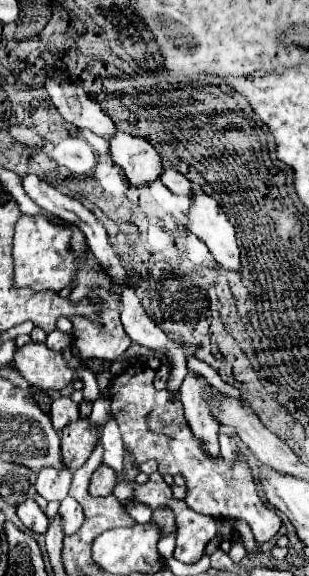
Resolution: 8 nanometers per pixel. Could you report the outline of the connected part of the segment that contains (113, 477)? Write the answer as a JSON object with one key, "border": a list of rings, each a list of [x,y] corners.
{"border":[[[101,464],[91,478],[89,494],[91,496],[109,496],[113,494],[113,488],[117,486],[117,472],[105,464]]]}

